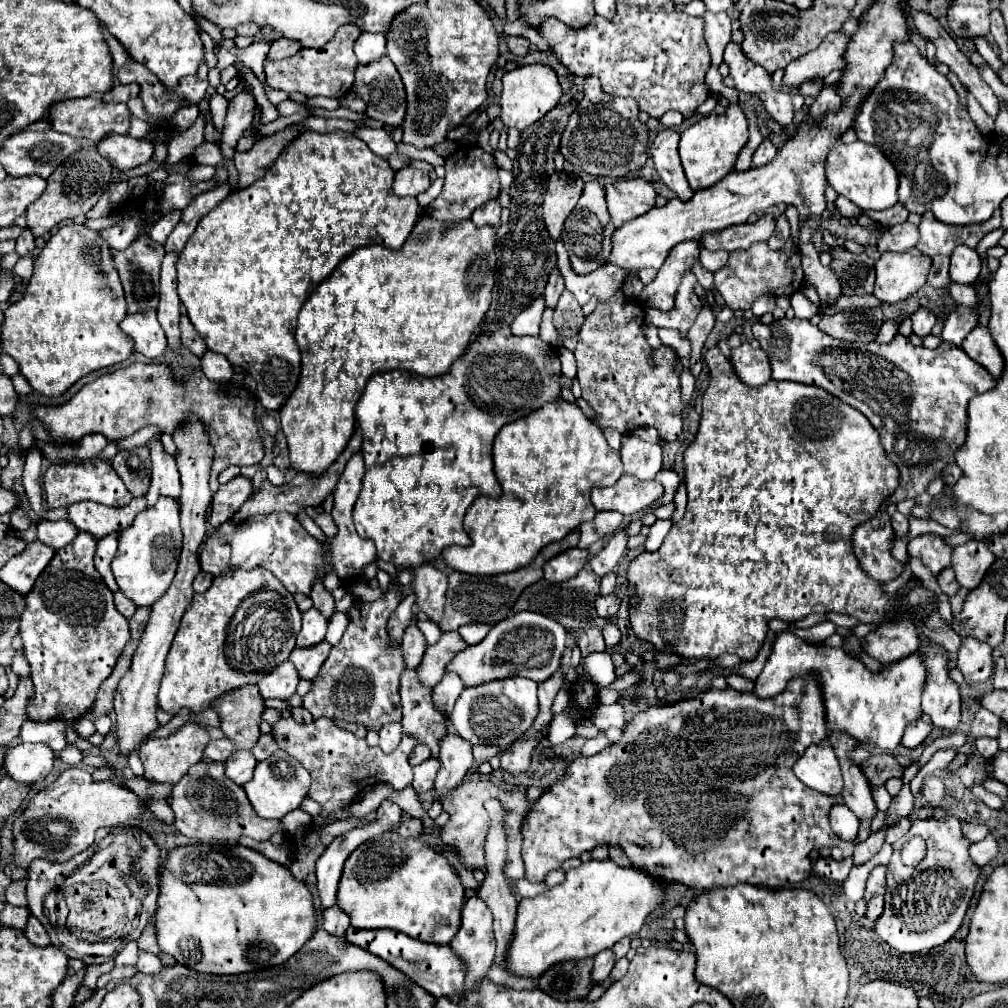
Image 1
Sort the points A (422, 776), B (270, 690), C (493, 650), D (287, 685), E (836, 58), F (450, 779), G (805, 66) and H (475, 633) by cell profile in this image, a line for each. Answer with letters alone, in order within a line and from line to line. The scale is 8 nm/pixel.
A
B D
C
E G
F
H

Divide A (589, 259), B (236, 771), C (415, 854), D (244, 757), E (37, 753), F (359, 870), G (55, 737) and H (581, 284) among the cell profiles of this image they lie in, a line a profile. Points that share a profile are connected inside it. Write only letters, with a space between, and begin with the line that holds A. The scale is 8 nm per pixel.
A
B D
C F
E
G
H

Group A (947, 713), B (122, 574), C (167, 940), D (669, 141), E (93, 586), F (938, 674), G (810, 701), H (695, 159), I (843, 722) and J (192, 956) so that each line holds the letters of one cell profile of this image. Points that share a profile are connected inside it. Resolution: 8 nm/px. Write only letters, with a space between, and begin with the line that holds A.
A F
B
C J
D
E
G
H
I

